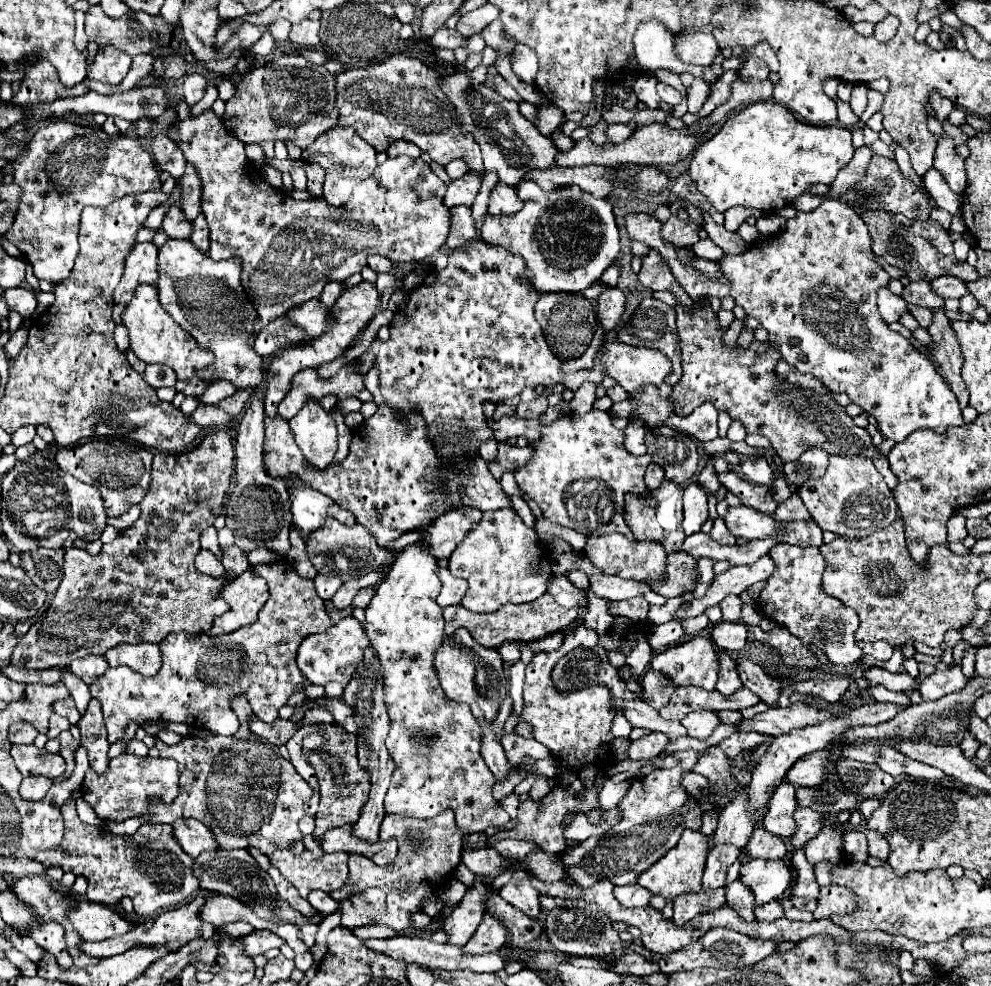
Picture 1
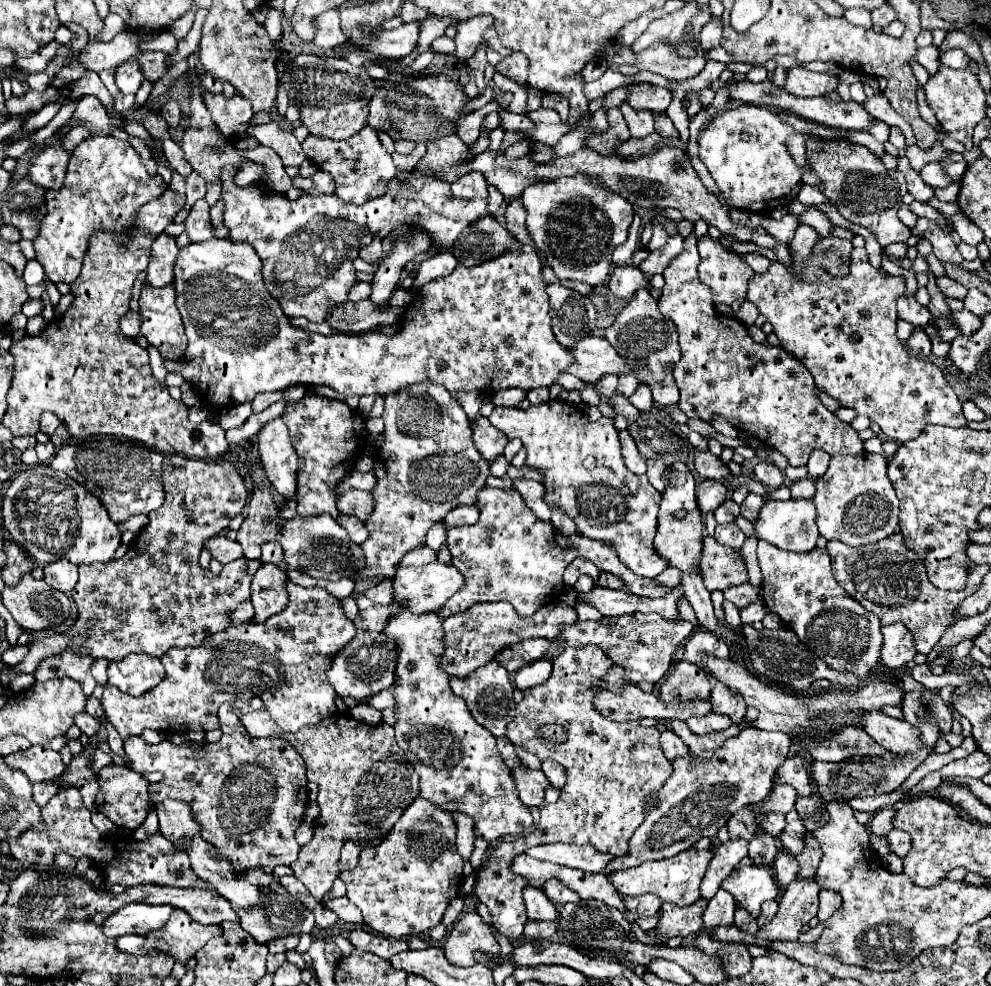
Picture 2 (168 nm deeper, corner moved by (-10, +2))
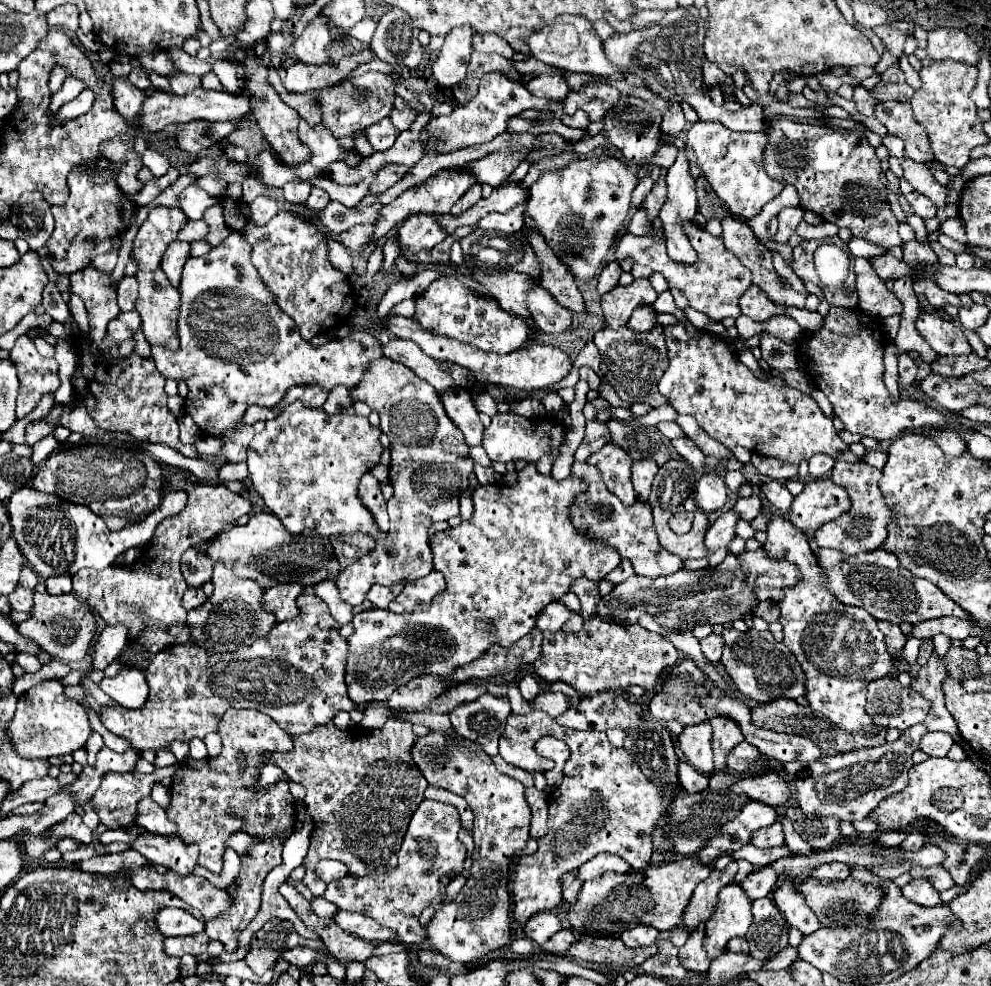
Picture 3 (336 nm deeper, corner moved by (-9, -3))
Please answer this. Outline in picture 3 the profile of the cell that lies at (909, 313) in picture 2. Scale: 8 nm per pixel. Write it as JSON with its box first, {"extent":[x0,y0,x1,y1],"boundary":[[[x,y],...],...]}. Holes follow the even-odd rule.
{"extent":[915,311,971,355],"boundary":[[[921,311],[915,329],[921,333],[921,337],[933,347],[937,355],[967,355],[971,353],[971,345],[963,331],[953,325],[947,319],[941,319],[935,313]]]}

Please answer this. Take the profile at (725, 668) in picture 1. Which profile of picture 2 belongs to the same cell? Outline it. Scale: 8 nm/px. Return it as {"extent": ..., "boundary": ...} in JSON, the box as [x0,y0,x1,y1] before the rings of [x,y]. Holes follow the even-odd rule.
{"extent":[712,684,746,724],"boundary":[[[716,684],[712,688],[712,712],[714,714],[724,714],[732,720],[732,724],[742,724],[744,722],[744,714],[746,714],[746,704],[744,700],[740,700],[740,696],[732,696],[732,692],[728,692],[728,688],[720,688],[720,684]]]}

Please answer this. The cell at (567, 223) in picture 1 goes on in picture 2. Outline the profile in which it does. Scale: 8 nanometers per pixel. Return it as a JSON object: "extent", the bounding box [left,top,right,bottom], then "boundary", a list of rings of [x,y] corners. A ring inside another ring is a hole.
{"extent":[522,174,632,286],"boundary":[[[576,174],[562,176],[550,184],[528,186],[522,202],[528,210],[528,232],[560,280],[576,280],[590,286],[606,282],[612,270],[612,252],[626,242],[632,222],[632,204],[626,198],[610,192],[600,178]]]}

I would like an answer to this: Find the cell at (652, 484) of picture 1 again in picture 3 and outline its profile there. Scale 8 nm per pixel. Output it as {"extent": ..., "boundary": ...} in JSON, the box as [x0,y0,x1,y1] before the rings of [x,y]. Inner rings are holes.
{"extent":[631,459,657,499],"boundary":[[[639,459],[633,463],[631,467],[631,479],[633,479],[633,485],[635,485],[635,493],[639,499],[647,499],[649,493],[651,493],[651,483],[655,479],[655,473],[657,473],[657,463],[651,461],[651,459]]]}

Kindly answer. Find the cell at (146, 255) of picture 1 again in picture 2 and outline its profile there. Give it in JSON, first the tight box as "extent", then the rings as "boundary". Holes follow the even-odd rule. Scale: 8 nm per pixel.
{"extent":[146,234,178,286],"boundary":[[[160,234],[156,244],[152,244],[152,256],[148,264],[146,282],[152,286],[168,286],[174,282],[174,262],[178,256],[176,238],[170,234]]]}

